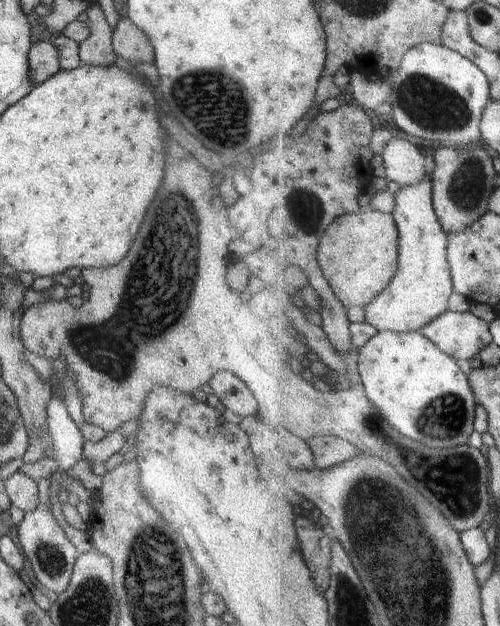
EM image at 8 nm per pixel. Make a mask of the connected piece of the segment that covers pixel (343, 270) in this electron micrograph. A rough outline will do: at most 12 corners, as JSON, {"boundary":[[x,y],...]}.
{"boundary":[[371,209],[328,228],[320,263],[349,309],[400,270],[396,216]]}

